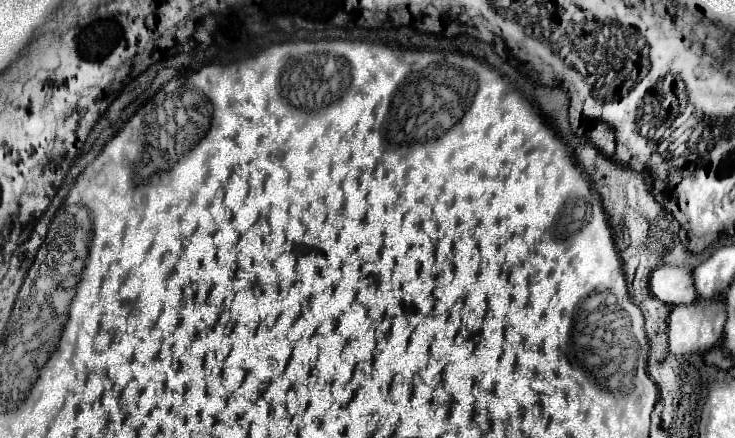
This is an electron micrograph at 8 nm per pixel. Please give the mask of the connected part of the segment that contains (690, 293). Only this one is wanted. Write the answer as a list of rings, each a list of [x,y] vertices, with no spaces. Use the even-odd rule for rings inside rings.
[[[677,266],[657,268],[651,276],[651,292],[657,300],[669,306],[691,304],[697,300],[689,268],[677,268]]]

